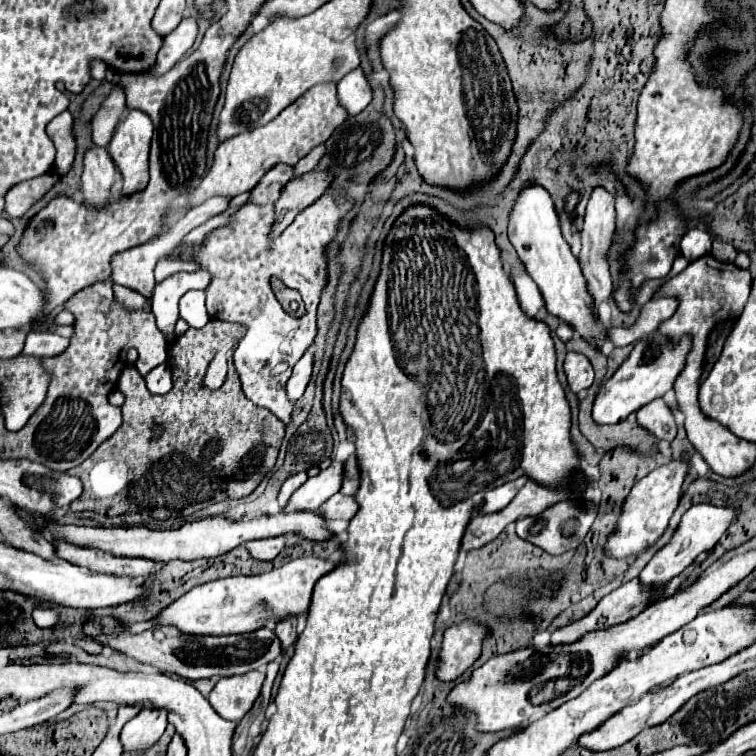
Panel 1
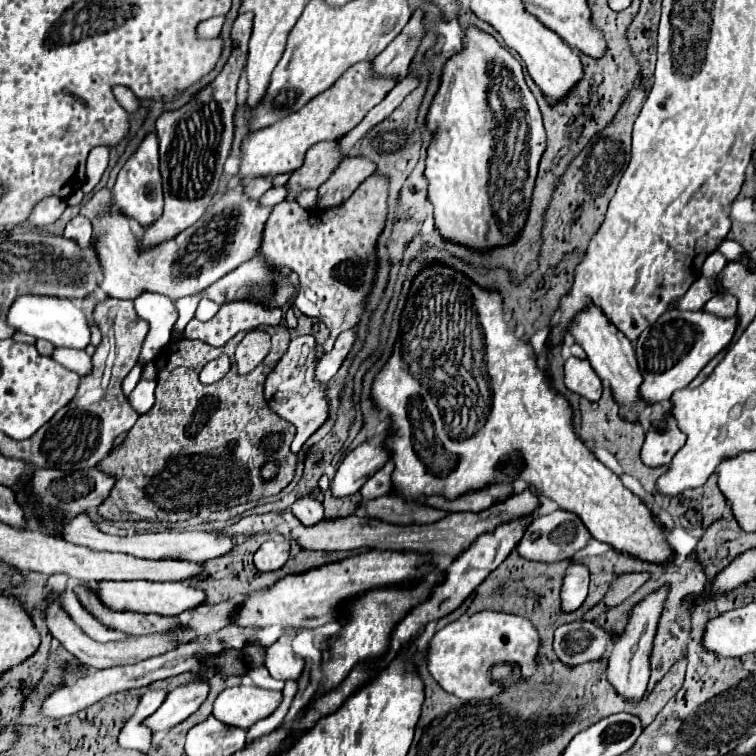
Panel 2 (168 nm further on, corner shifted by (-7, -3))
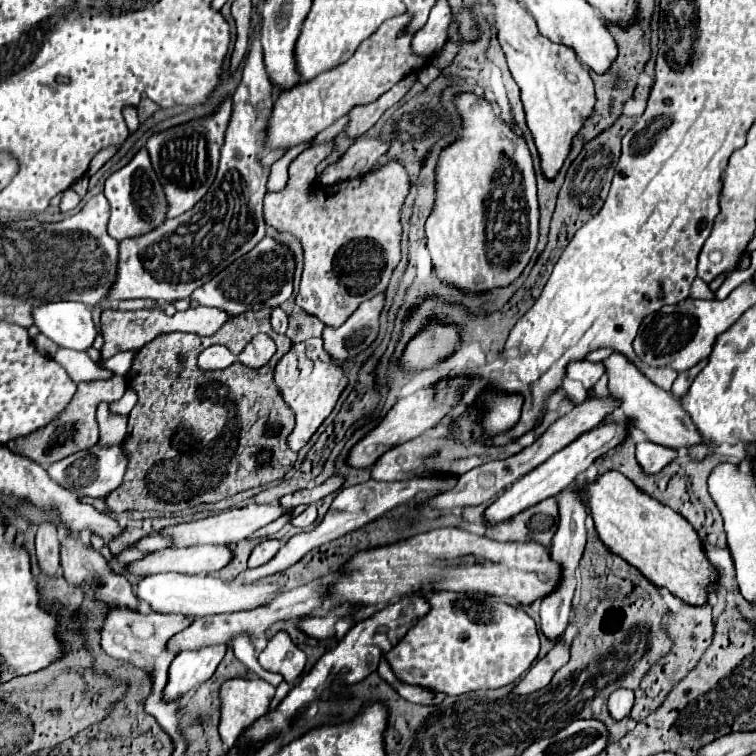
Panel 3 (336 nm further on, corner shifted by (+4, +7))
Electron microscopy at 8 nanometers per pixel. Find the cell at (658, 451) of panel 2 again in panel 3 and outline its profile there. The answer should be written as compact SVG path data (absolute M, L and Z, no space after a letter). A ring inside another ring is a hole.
M653 442L637 444L637 462L641 464L641 470L645 474L661 472L661 468L665 468L675 458L677 458L677 450L673 448L661 448L659 444Z

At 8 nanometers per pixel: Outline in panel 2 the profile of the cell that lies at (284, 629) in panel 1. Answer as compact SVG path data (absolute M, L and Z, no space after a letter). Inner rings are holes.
M290 634L280 636L272 646L268 646L266 668L276 680L296 680L304 668L304 660L294 654Z

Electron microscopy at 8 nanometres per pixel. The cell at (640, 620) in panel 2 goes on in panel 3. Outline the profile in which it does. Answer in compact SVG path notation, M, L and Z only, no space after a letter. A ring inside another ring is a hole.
M621 688L619 692L613 692L613 696L609 696L609 714L613 720L623 720L629 716L631 708L633 708L633 692Z

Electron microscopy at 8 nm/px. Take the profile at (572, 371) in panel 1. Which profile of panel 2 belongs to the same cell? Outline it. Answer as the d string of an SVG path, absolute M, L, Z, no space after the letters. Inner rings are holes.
M570 356L566 360L566 388L580 394L582 398L588 398L590 402L596 402L602 394L602 382L598 378L598 374L592 370L588 358L580 360L580 358L574 358Z

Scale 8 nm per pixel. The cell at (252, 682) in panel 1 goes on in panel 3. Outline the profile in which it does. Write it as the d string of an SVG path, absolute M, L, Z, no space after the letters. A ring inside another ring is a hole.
M235 678L235 680L227 680L221 686L221 724L219 724L219 734L221 740L227 748L239 748L241 746L241 738L243 732L253 726L253 722L257 722L259 718L265 716L265 712L269 714L269 704L275 696L275 686L271 686L265 680L243 680L243 678Z

